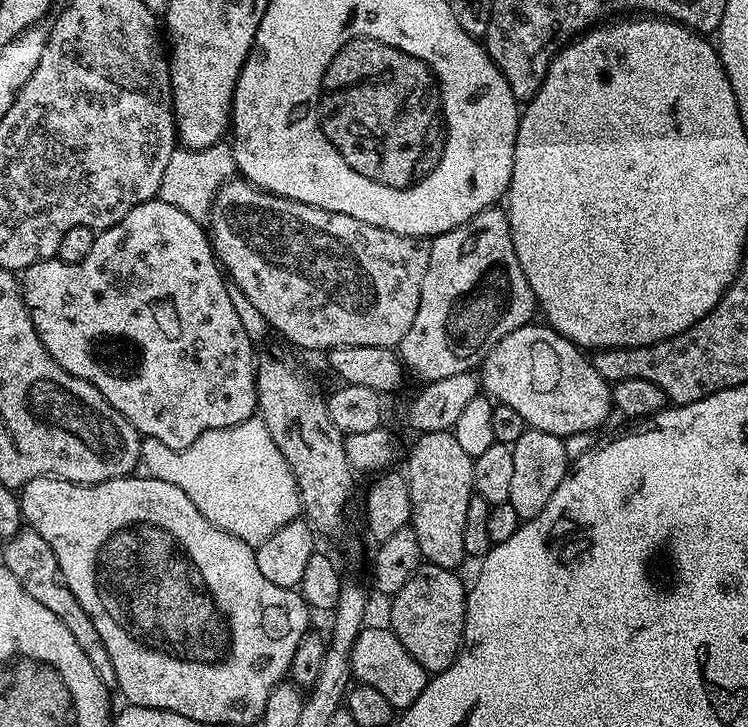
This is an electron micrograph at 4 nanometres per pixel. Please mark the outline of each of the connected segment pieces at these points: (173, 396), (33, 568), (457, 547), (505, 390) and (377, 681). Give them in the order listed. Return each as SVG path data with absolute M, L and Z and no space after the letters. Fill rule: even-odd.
M160 199L148 200L145 204L134 206L122 222L118 222L112 228L103 229L97 235L94 247L90 254L82 258L82 262L77 264L67 264L55 258L43 260L37 264L23 269L22 291L24 293L24 305L28 307L30 318L34 322L34 330L46 346L50 358L62 366L70 374L90 382L106 398L114 410L118 410L140 433L141 437L149 436L158 438L158 442L166 442L174 450L182 450L194 442L206 430L218 430L219 428L229 428L238 426L238 422L246 422L257 415L256 406L256 365L257 361L252 360L252 350L254 344L246 336L246 331L241 325L241 320L237 317L233 303L230 302L227 293L225 273L222 271L215 252L212 250L212 242L205 225L175 206L166 206L166 202Z
M27 526L21 527L20 531L14 533L10 539L3 541L2 548L4 548L3 568L10 570L10 574L14 574L18 582L22 582L22 590L26 590L30 598L42 602L42 606L46 606L46 610L50 610L50 614L54 614L54 618L58 618L58 622L62 622L62 626L70 630L70 634L88 632L90 614L86 614L78 598L70 594L70 586L66 586L62 578L58 558L54 558L54 550L50 550L50 542L46 542L42 534L38 534L33 528Z
M455 431L429 432L408 452L408 489L412 499L410 526L418 534L420 555L434 566L453 570L466 560L464 554L464 531L466 530L466 506L469 497L464 488L469 487L466 465L470 457L458 446Z
M544 322L523 324L518 330L506 334L506 338L502 338L502 342L486 354L484 363L478 369L478 379L483 391L496 404L514 406L529 428L561 438L579 432L596 432L614 412L612 385L602 378L602 374L598 374L598 370L594 370L591 359L581 349Z
M365 626L352 647L352 674L359 683L374 686L378 694L388 699L393 709L409 708L428 684L430 673L408 653L406 646L392 632L391 627Z

